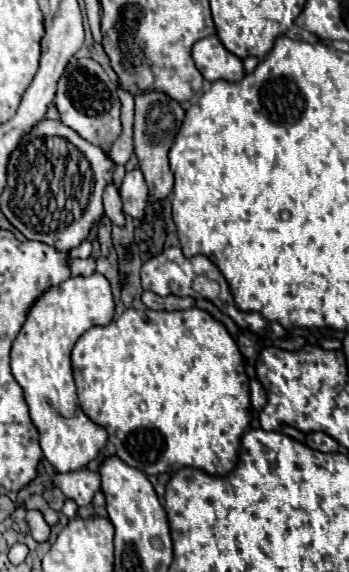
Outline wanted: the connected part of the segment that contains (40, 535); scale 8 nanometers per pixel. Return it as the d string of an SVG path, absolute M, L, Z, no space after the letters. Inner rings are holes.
M26 510L26 524L36 542L46 542L50 536L50 526L46 524L40 510Z

